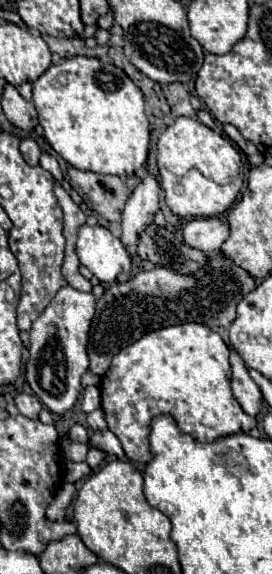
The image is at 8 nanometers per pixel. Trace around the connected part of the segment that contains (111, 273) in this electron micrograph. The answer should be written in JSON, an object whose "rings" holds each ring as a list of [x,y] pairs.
{"rings":[[[80,226],[76,254],[80,262],[106,284],[114,282],[120,272],[132,270],[132,256],[126,246],[104,226]]]}

